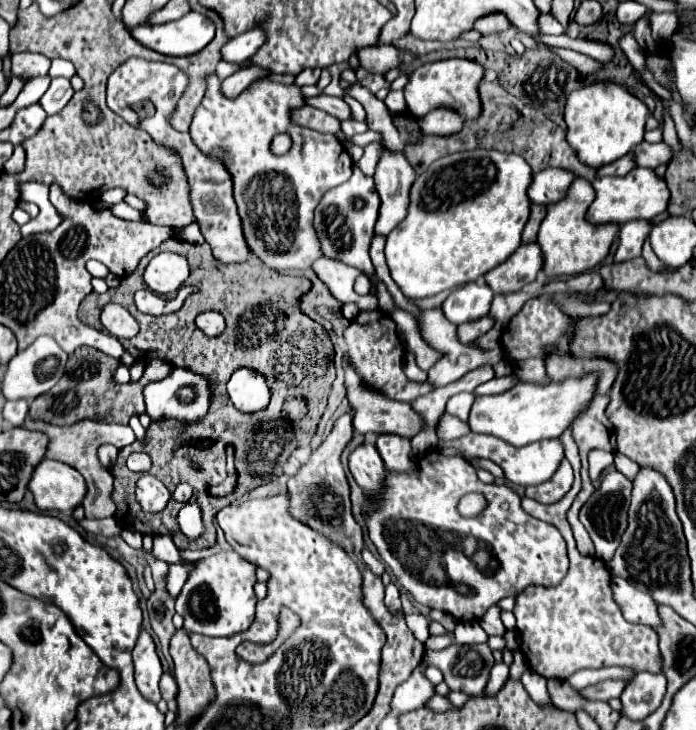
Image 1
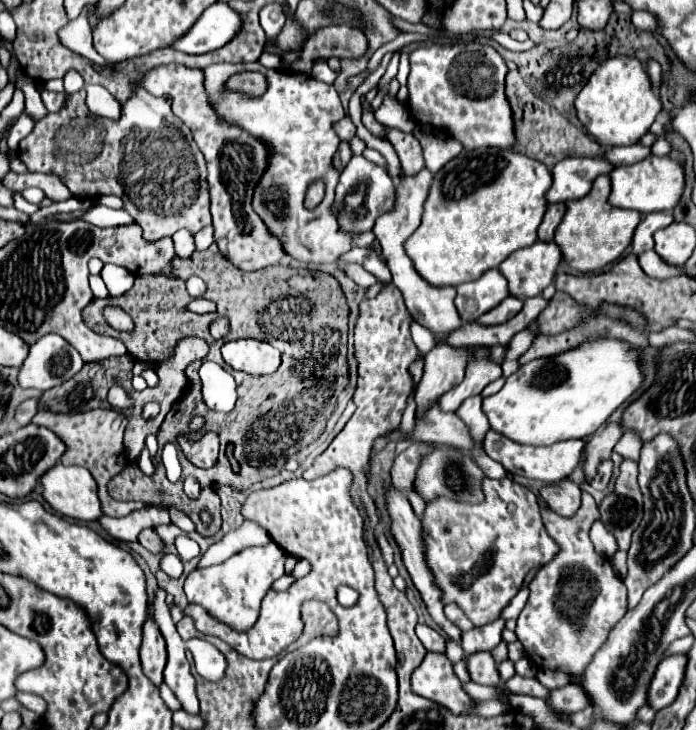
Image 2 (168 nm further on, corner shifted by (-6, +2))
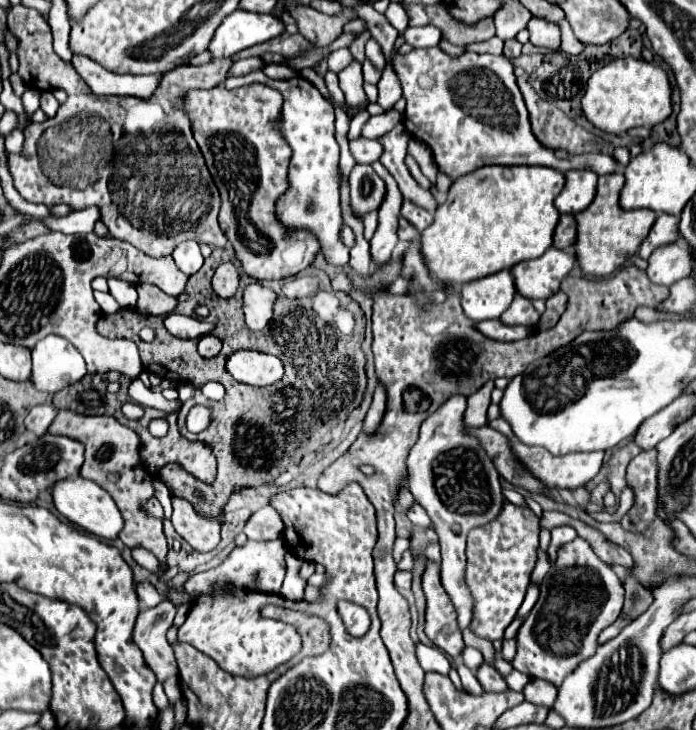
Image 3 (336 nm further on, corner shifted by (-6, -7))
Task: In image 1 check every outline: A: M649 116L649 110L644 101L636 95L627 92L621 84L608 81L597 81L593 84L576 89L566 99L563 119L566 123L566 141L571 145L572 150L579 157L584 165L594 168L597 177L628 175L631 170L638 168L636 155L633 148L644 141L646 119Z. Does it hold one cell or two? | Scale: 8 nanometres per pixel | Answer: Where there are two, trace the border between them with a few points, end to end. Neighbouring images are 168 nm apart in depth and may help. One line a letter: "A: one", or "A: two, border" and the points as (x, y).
A: two, border (632, 151), (610, 163), (604, 164), (596, 171)

